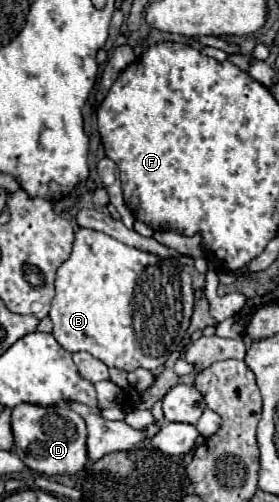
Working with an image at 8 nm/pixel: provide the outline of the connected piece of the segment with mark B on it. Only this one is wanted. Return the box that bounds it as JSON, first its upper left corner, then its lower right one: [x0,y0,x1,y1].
[48,229,194,373]

